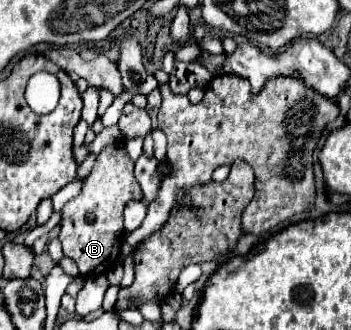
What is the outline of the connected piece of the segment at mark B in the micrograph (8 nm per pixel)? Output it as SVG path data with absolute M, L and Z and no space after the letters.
M115 144L105 148L85 178L83 190L77 198L69 200L63 206L61 234L59 240L63 244L63 254L73 258L79 266L79 274L101 276L109 272L119 262L119 246L123 234L123 208L129 200L141 200L139 184L133 178L133 160L127 156L123 144Z

